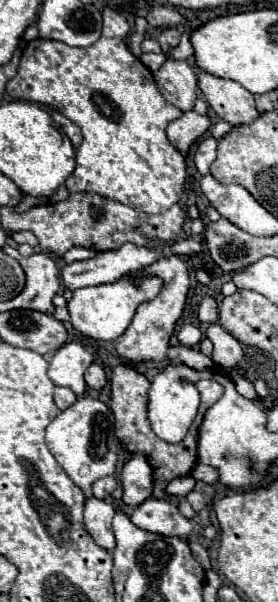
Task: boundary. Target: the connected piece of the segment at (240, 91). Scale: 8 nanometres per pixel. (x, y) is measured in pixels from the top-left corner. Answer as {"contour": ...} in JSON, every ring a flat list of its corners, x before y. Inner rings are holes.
{"contour":[[199,72,199,88,213,112,225,122,239,126,251,124,255,118,259,118,253,94,239,82]]}

